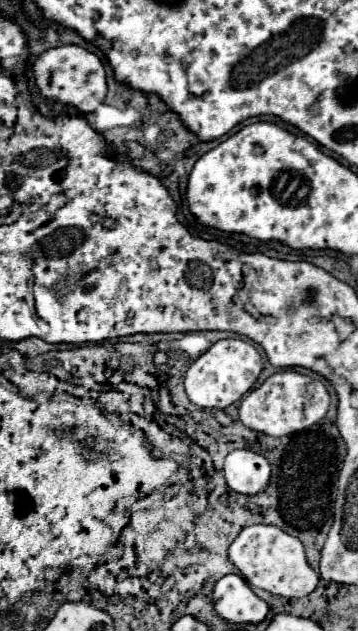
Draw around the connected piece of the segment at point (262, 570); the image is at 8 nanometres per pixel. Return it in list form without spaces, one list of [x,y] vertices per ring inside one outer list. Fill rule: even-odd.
[[[249,525],[229,547],[231,563],[253,585],[281,597],[305,597],[317,587],[317,573],[309,567],[304,546],[297,537],[275,525]],[[275,539],[275,543],[273,543]],[[277,547],[277,549],[275,549]]]

